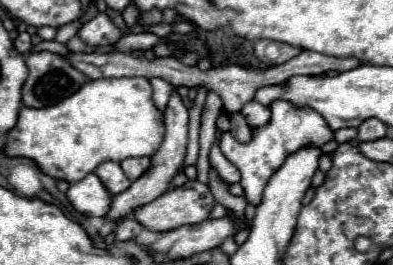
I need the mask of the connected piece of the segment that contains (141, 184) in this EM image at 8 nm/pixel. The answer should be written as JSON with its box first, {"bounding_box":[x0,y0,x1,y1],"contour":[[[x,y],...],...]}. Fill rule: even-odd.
{"bounding_box":[100,91,188,237],"contour":[[[174,91],[174,95],[170,97],[170,103],[168,103],[168,107],[166,107],[166,111],[164,111],[164,123],[166,123],[166,137],[164,137],[160,149],[152,155],[152,165],[150,165],[150,169],[148,169],[142,177],[138,177],[136,181],[132,181],[132,185],[130,185],[126,191],[114,195],[112,207],[110,207],[108,215],[106,215],[106,223],[104,223],[102,231],[100,231],[102,237],[106,237],[108,233],[114,231],[116,221],[120,221],[122,217],[130,215],[134,209],[138,209],[138,207],[142,207],[142,205],[154,201],[154,199],[160,197],[162,193],[166,193],[168,187],[170,187],[170,183],[172,183],[172,179],[174,179],[174,175],[184,169],[186,143],[188,143],[188,109],[184,107],[184,103],[182,103],[182,99],[180,99],[180,95],[178,95],[176,91]]]}

